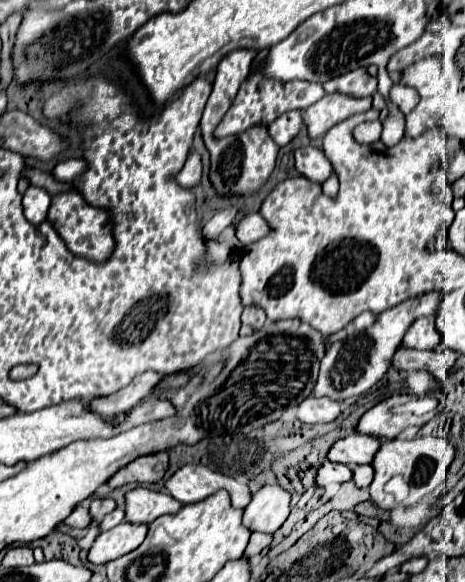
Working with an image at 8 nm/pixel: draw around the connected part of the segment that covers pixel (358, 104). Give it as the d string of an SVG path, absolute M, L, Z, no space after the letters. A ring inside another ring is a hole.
M325 94L323 100L315 102L305 110L303 118L309 128L309 138L327 134L335 124L343 122L349 116L367 112L371 108L371 98L351 98L345 94Z

